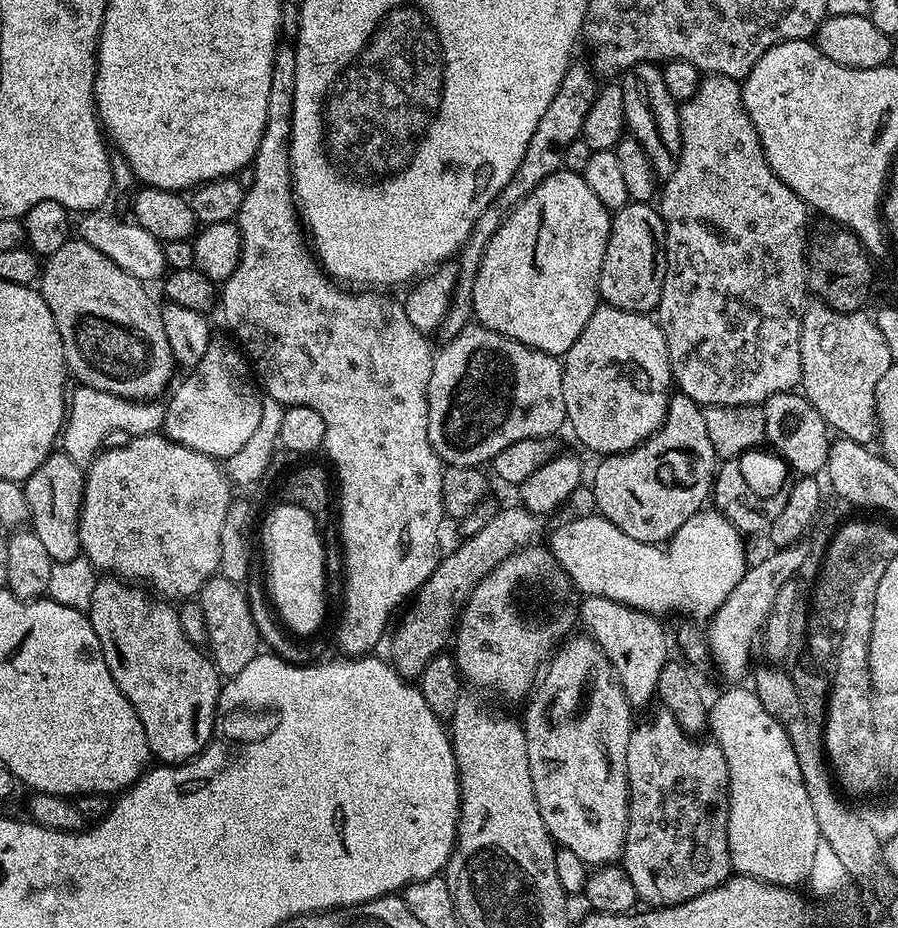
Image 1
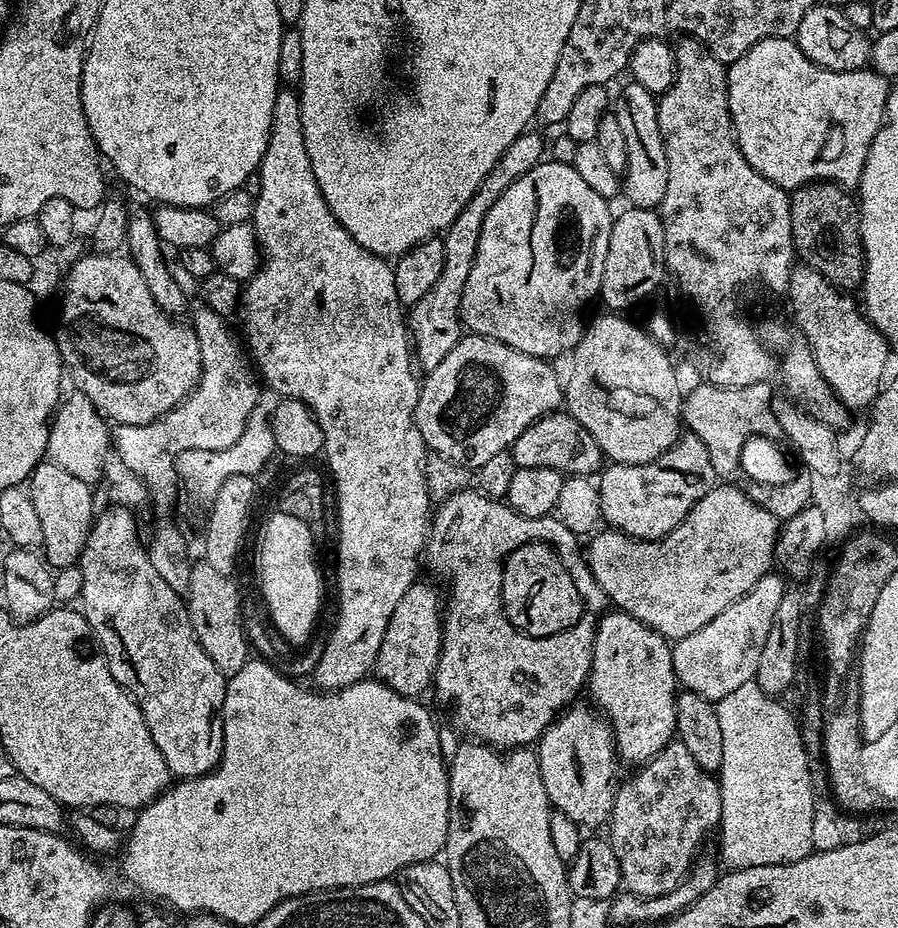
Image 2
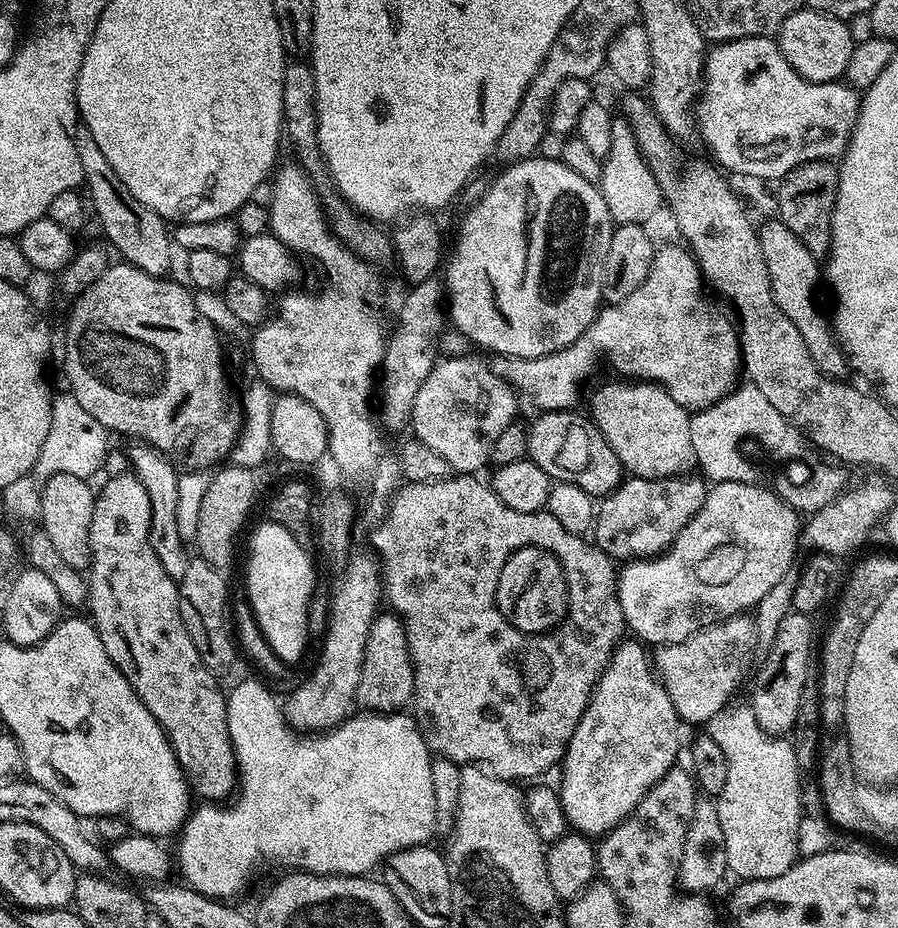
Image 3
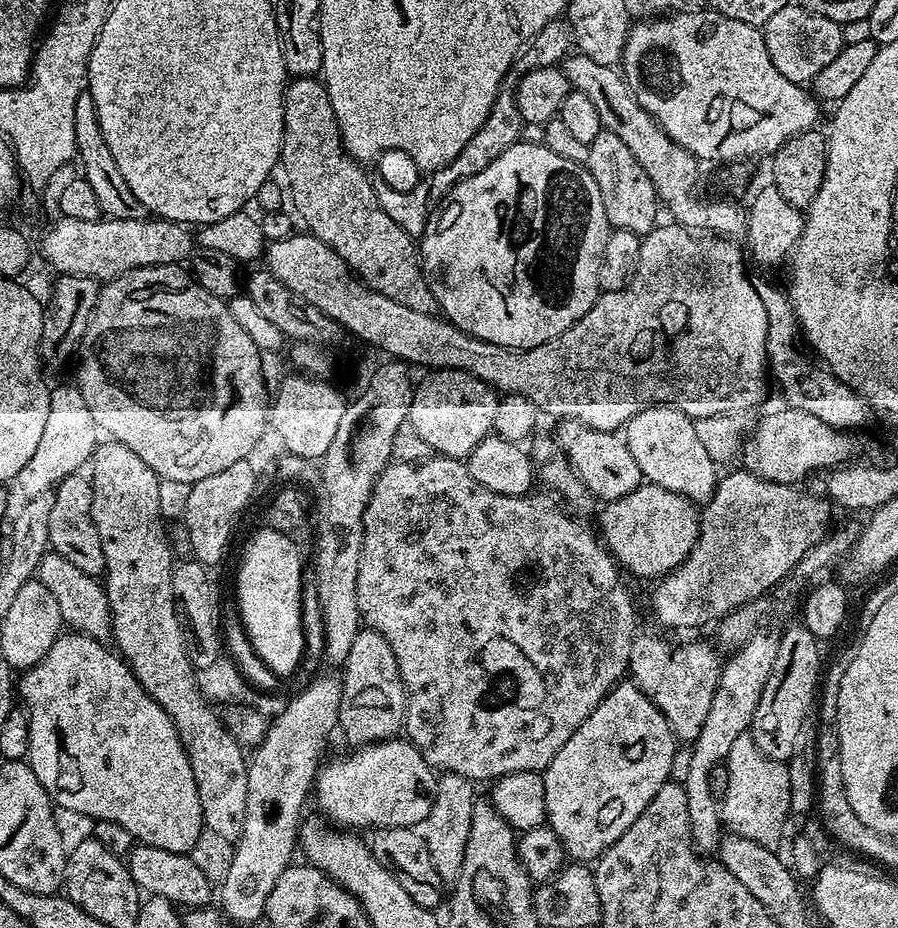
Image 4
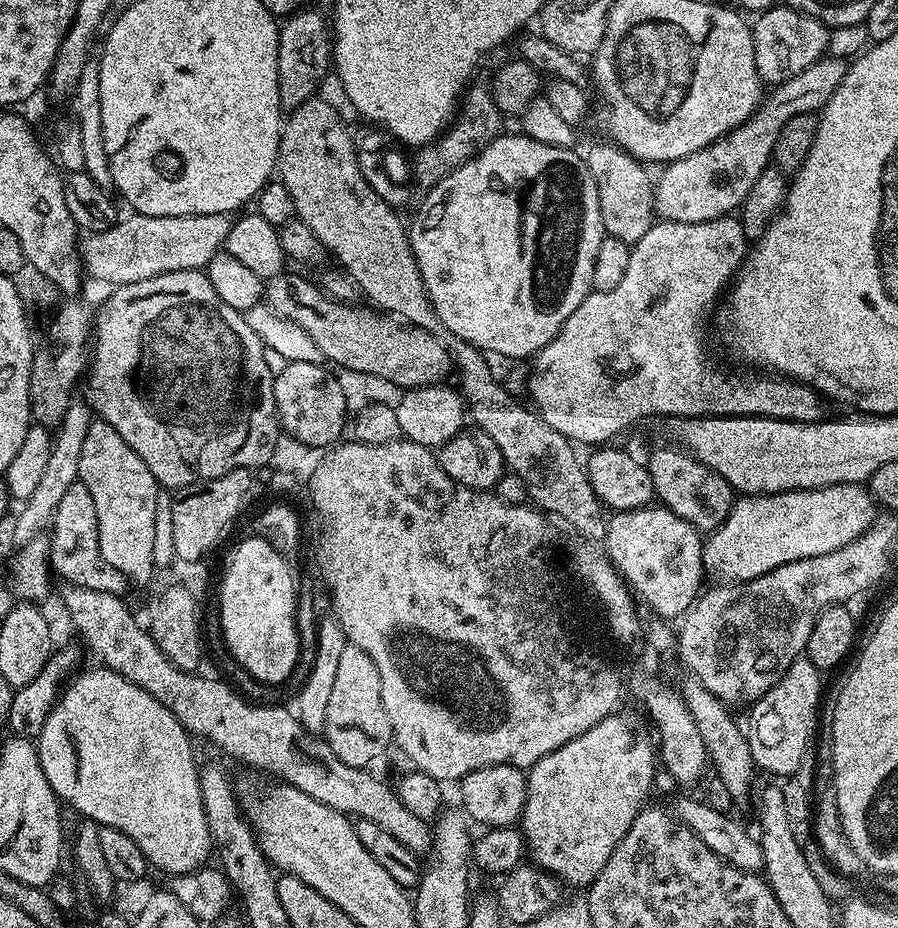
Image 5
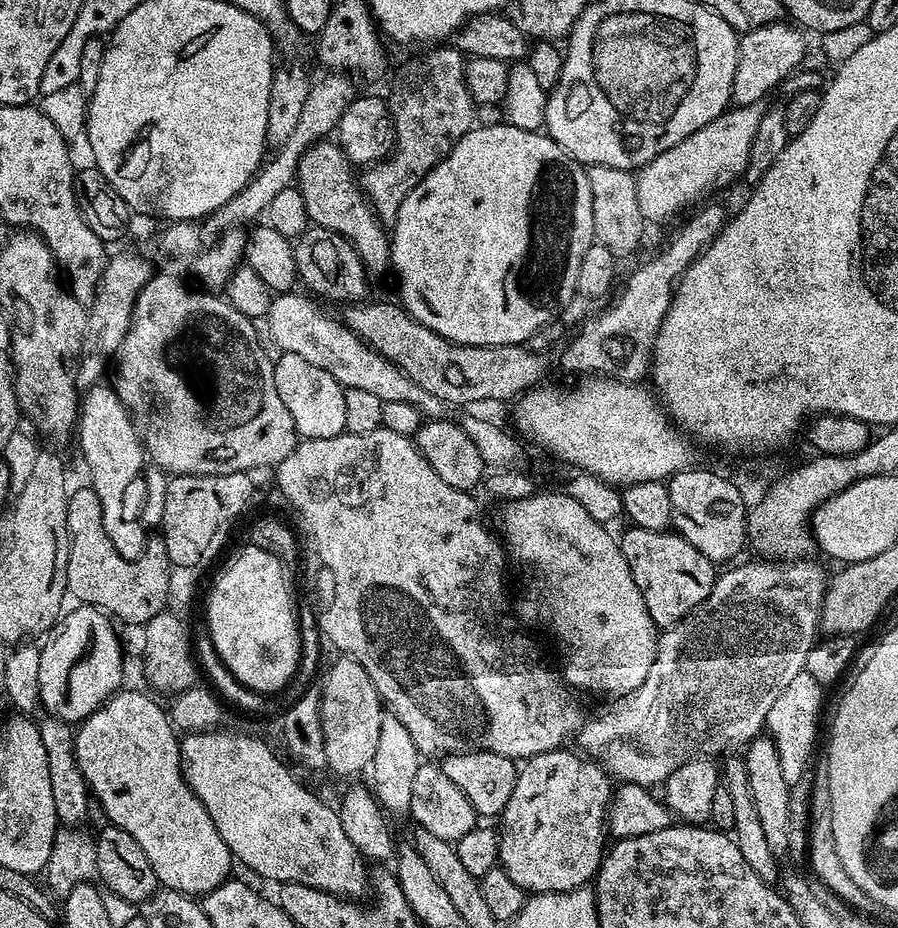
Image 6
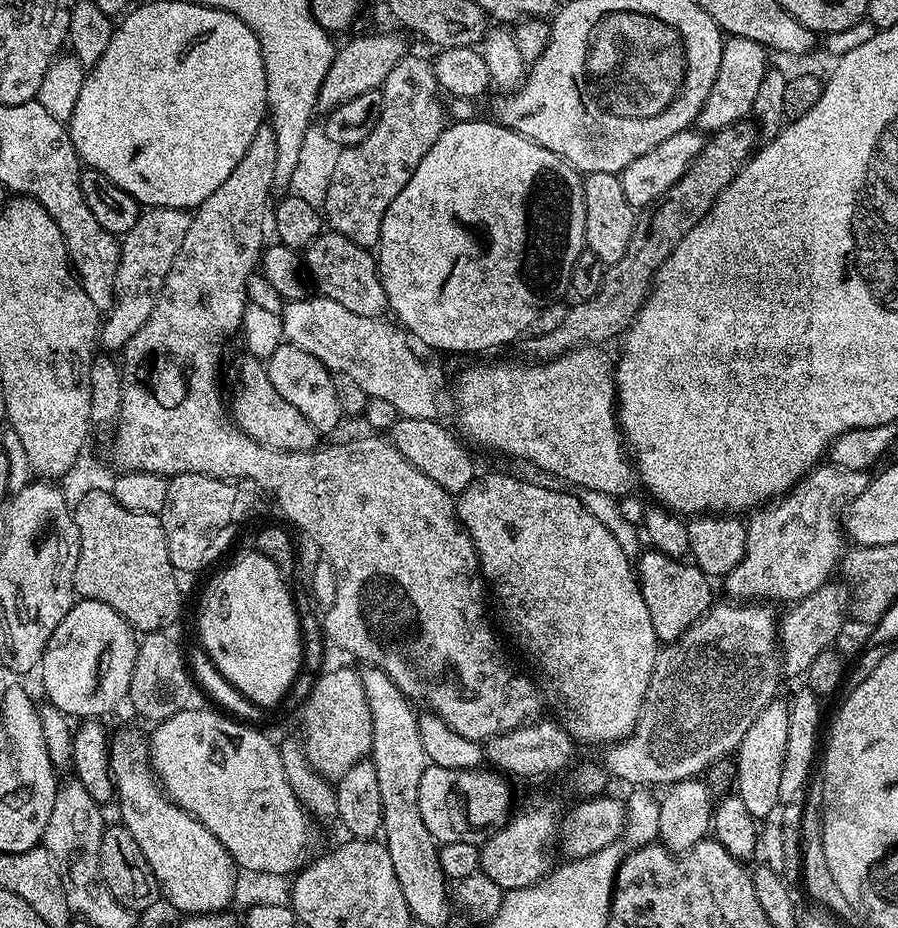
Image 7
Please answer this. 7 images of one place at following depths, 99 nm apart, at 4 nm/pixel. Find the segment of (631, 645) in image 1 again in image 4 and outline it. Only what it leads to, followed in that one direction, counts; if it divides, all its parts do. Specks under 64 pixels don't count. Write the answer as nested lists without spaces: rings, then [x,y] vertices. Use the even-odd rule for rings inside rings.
[[[631,682],[617,684],[605,696],[604,701],[597,706],[594,714],[590,714],[590,718],[586,718],[586,722],[582,722],[582,726],[578,726],[578,730],[574,730],[574,734],[570,734],[570,742],[566,742],[566,746],[562,746],[562,750],[558,750],[558,754],[554,754],[550,766],[544,769],[542,775],[544,777],[544,790],[546,792],[547,827],[551,828],[552,833],[560,839],[560,844],[564,847],[565,853],[573,861],[595,862],[599,860],[600,855],[611,844],[618,842],[618,838],[622,838],[622,834],[626,834],[626,830],[642,814],[642,810],[646,810],[646,806],[652,801],[654,794],[658,794],[658,790],[663,784],[669,783],[671,776],[668,775],[671,774],[672,763],[676,760],[676,746],[678,746],[678,740],[673,735],[666,718],[660,713],[658,706],[636,684]]]

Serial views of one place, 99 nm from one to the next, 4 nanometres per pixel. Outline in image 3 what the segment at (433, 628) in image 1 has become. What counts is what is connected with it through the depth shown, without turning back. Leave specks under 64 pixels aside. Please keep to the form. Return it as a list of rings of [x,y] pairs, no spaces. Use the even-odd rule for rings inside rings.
[[[395,614],[377,615],[370,626],[370,634],[364,643],[364,658],[360,661],[360,673],[356,686],[355,703],[372,714],[387,714],[403,709],[404,703],[414,696],[414,670],[408,653],[408,643],[400,617]]]

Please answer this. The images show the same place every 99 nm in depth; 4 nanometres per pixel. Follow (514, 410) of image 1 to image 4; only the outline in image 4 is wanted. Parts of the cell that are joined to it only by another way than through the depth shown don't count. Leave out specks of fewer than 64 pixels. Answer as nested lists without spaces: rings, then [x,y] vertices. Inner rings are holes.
[[[442,368],[428,374],[421,384],[419,381],[415,385],[406,424],[407,427],[413,428],[425,442],[430,442],[433,453],[463,461],[474,450],[474,446],[478,446],[478,442],[482,442],[482,438],[493,431],[497,401],[497,393],[471,372]]]

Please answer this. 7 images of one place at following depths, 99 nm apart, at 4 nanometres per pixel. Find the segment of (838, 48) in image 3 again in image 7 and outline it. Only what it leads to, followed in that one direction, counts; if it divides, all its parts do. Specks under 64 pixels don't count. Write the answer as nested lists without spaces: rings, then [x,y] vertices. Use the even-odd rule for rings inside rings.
[[[728,36],[725,39],[718,78],[698,117],[699,127],[705,133],[714,133],[720,128],[730,126],[739,120],[747,120],[752,116],[754,97],[758,95],[758,86],[762,86],[762,78],[768,73],[770,67],[768,56],[770,57],[769,49],[758,42],[750,42],[750,38]]]

